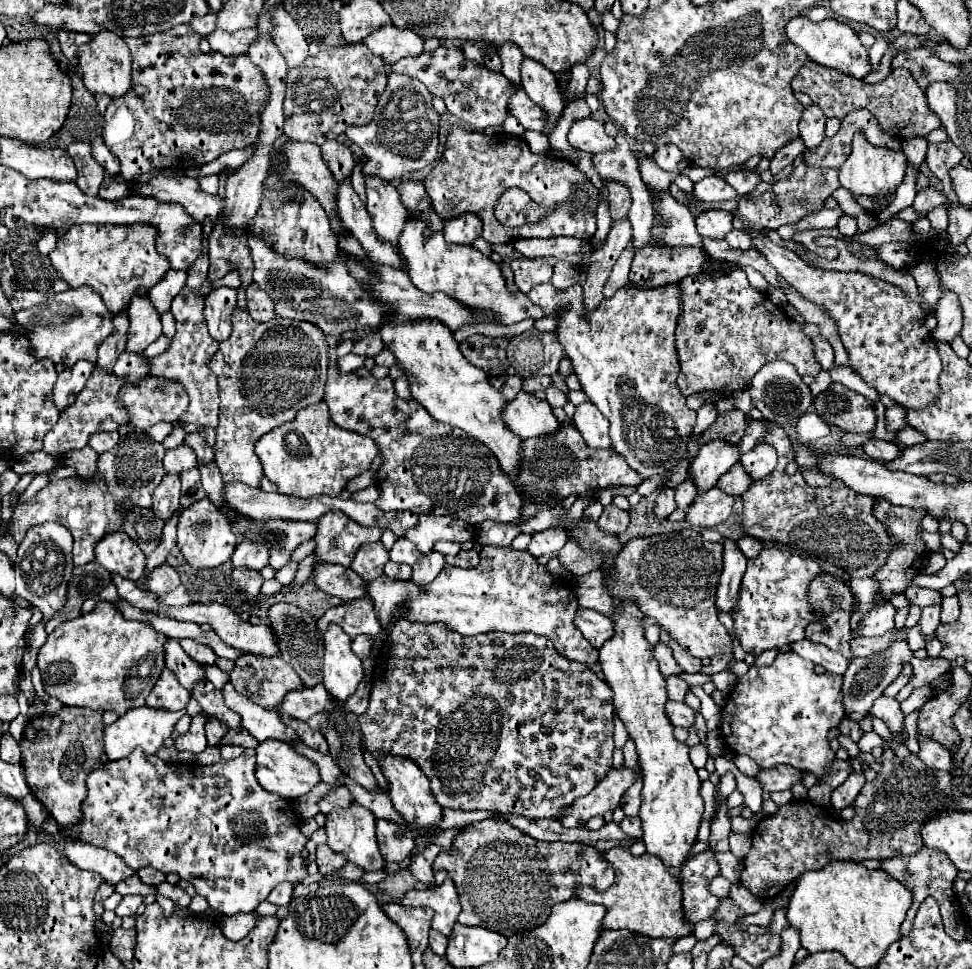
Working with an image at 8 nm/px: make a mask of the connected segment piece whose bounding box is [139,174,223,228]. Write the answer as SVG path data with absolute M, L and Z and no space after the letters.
M177 174L173 180L165 180L165 176L153 176L145 188L141 188L139 196L153 196L161 202L175 202L185 208L185 212L191 214L193 220L203 222L205 218L211 220L213 228L219 224L219 218L223 216L223 202L219 196L205 194L199 188L199 182L195 178Z

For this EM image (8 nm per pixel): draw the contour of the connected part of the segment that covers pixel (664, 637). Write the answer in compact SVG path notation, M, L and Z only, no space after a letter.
M661 628L661 642L673 650L673 658L679 662L679 666L683 668L683 672L695 674L695 672L701 670L701 660L697 660L695 656L689 656L689 654L687 654L663 628Z

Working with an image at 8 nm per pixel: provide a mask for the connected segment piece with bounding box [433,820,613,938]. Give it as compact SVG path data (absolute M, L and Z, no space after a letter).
M483 820L465 826L459 836L455 838L455 852L441 852L433 864L435 870L447 870L451 880L455 882L459 902L461 902L461 914L459 924L463 926L483 926L493 932L503 934L505 938L523 932L533 930L541 926L547 918L551 908L557 902L565 902L571 896L575 896L575 886L587 884L597 890L605 890L613 882L613 868L609 862L601 860L601 852L593 846L585 844L569 844L569 842L541 842L525 832L513 828L507 822L495 822L495 820Z

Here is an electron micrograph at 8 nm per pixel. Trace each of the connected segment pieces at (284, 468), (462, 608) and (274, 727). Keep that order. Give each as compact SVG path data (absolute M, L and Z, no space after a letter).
M321 402L321 404L313 404L309 408L303 408L301 412L297 412L295 420L261 436L261 440L257 440L257 444L255 444L255 452L261 460L263 474L279 488L281 494L297 496L297 498L313 498L313 496L321 496L321 494L339 496L345 490L349 480L353 480L355 476L369 470L369 466L379 450L371 438L365 438L357 432L343 430L337 424L333 424L327 404Z
M483 546L479 566L471 570L445 564L441 574L425 588L419 588L413 582L401 584L399 580L379 576L377 580L369 582L367 596L373 598L381 624L387 624L393 616L393 608L399 602L405 602L409 608L405 618L411 622L443 622L463 636L477 636L495 630L509 634L531 632L549 638L555 650L567 660L581 662L587 668L597 662L597 650L585 642L581 632L573 628L573 612L579 608L573 586L565 590L561 582L547 574L545 566L537 566L529 552L519 552L511 546Z
M227 682L221 692L225 698L225 706L241 716L241 726L247 728L259 742L263 742L267 738L285 740L285 742L297 740L297 734L293 732L293 728L285 726L275 710L265 710L265 708L253 704L251 700L241 696L233 688L231 682Z

